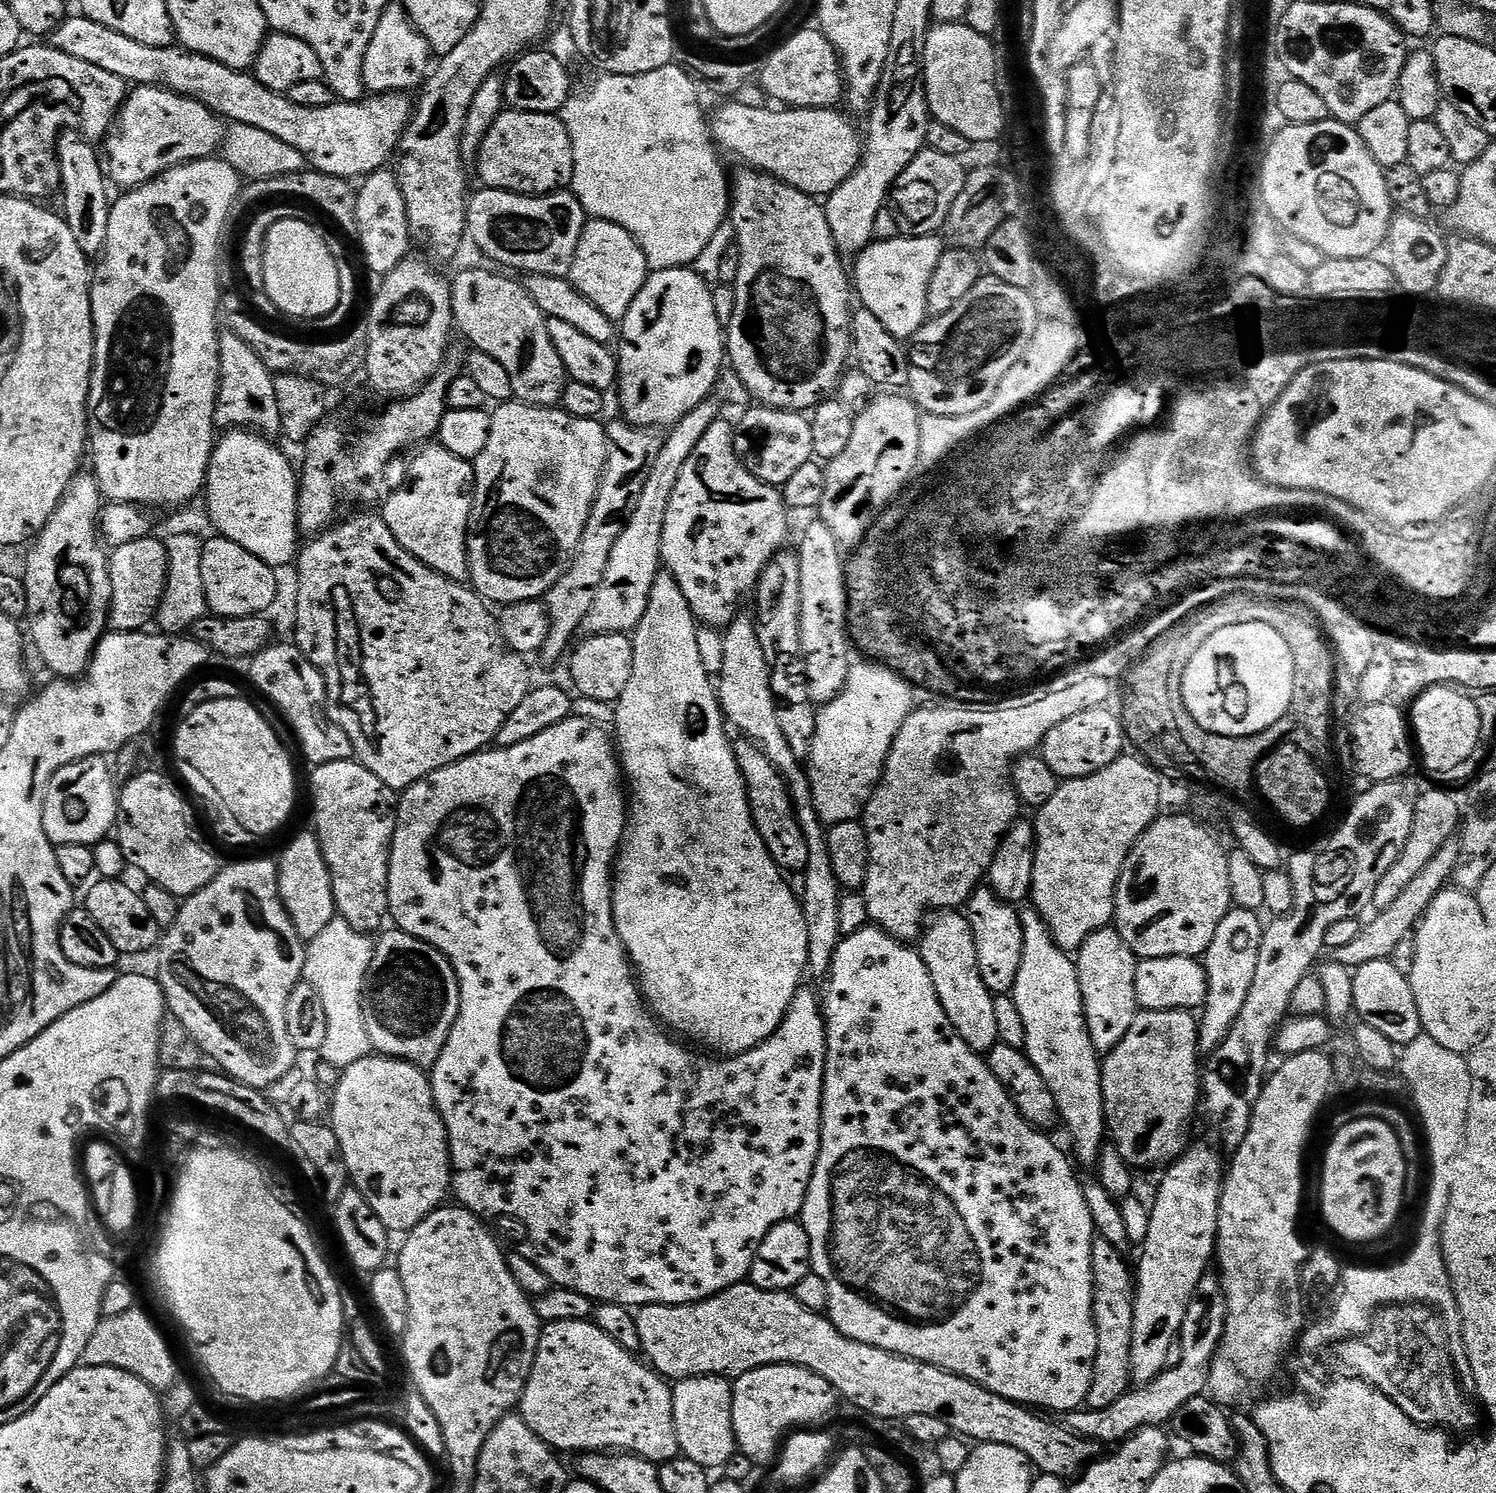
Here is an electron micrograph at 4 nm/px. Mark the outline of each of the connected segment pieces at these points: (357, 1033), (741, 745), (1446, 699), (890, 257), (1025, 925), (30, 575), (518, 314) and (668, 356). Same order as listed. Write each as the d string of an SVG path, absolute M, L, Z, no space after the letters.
M339 918L330 922L318 938L307 941L304 953L303 983L314 986L326 1011L326 1039L320 1051L321 1059L341 1070L362 1058L373 1055L370 1034L366 1034L364 1017L364 981L374 958L376 940L367 932L354 930L350 922Z
M740 738L734 744L736 761L744 775L750 810L754 818L754 826L758 826L758 834L762 834L762 842L766 842L766 850L770 850L770 858L788 874L803 873L807 862L807 844L803 837L802 826L796 817L788 784L781 773L771 764L770 759L755 744Z
M1432 686L1415 700L1410 708L1410 728L1414 733L1414 744L1418 756L1424 759L1424 772L1448 770L1466 758L1476 742L1476 733L1480 733L1478 709L1471 695L1452 686Z
M900 234L897 237L897 240L877 239L855 257L854 292L855 295L856 292L860 295L859 303L863 308L870 310L870 314L876 315L878 322L882 322L882 326L886 326L886 330L890 330L890 334L894 334L894 338L908 342L929 319L926 290L930 290L930 278L934 278L934 266L938 266L938 258L942 258L942 254L946 251L946 244L936 234L930 236Z
M1025 907L1020 912L1020 921L1024 935L1022 966L1018 966L1018 978L1010 995L1012 1001L1018 1006L1018 1014L1022 1014L1022 1026L1026 1026L1026 1042L1023 1049L1028 1053L1030 1062L1034 1062L1038 1074L1042 1074L1042 1078L1046 1078L1046 1086L1050 1086L1050 1094L1054 1094L1054 1102L1060 1112L1060 1120L1068 1127L1068 1136L1072 1139L1070 1152L1075 1163L1096 1166L1100 1163L1100 1150L1106 1143L1102 1056L1101 1053L1094 1050L1094 1042L1090 1042L1090 1034L1084 1017L1082 990L1078 986L1076 962L1069 953L1062 951L1056 945L1048 930L1048 925L1037 914L1035 908Z
M81 471L70 482L48 525L35 537L28 566L22 571L31 645L33 642L45 666L61 679L77 679L87 671L92 650L108 625L113 587L108 572L109 553L98 535L101 507L95 476L91 471Z
M468 268L451 277L450 283L455 327L472 343L475 351L490 354L490 358L494 358L494 362L510 374L513 397L521 404L535 404L542 408L559 405L564 398L564 385L569 383L568 371L562 366L562 358L558 358L558 350L554 350L554 342L550 342L548 320L540 313L538 306L534 306L524 287L488 268Z
M691 267L671 268L670 270L662 270L661 272L652 272L649 275L648 281L642 286L638 298L634 298L630 310L625 314L622 323L619 325L619 344L620 352L618 348L618 351L615 353L616 378L618 389L620 388L621 413L619 412L619 415L627 423L633 424L635 428L664 430L671 425L677 424L686 414L690 414L694 410L694 406L698 406L702 401L709 399L713 395L712 387L715 386L716 379L720 376L720 367L725 367L726 364L726 328L725 325L718 322L718 314L714 314L714 298L712 297L712 288L709 281L703 280Z

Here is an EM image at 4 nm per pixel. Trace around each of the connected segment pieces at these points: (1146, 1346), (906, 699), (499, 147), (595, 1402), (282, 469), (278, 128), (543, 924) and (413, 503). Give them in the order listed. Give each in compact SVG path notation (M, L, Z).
M1196 1144L1180 1153L1177 1160L1167 1165L1164 1177L1156 1188L1156 1201L1150 1204L1150 1234L1139 1249L1140 1265L1135 1265L1136 1301L1134 1302L1134 1326L1130 1342L1130 1370L1133 1385L1154 1382L1158 1374L1167 1368L1169 1347L1180 1339L1180 1331L1186 1322L1186 1310L1196 1297L1200 1279L1209 1271L1216 1254L1220 1195L1224 1189L1226 1160L1223 1160L1208 1144Z
M854 662L848 667L848 681L838 698L823 705L816 713L816 733L806 761L806 771L813 792L813 805L825 826L860 820L863 817L864 807L870 802L878 781L884 776L886 758L890 754L894 738L898 738L902 722L906 722L918 704L913 685L896 672L875 662L863 663Z
M505 110L494 122L494 126L490 126L490 134L486 134L480 156L474 164L475 167L480 167L479 183L483 187L516 192L520 196L551 196L552 193L567 189L571 185L574 174L574 150L570 134L559 115Z
M592 1320L554 1322L543 1325L540 1333L540 1345L536 1351L536 1361L532 1367L528 1384L524 1388L524 1397L520 1399L518 1412L524 1417L526 1426L530 1426L530 1430L534 1430L534 1434L538 1434L538 1438L545 1440L549 1448L560 1454L565 1454L564 1452L576 1452L575 1454L631 1454L640 1456L643 1460L651 1460L657 1466L681 1455L676 1437L676 1427L674 1426L674 1406L672 1405L672 1388L669 1381L661 1376L655 1368L645 1363L639 1355L623 1348L614 1337L604 1333Z
M228 430L215 441L212 457L208 463L208 479L204 482L202 500L208 503L208 516L215 531L230 542L238 542L242 550L250 550L254 558L266 562L272 569L293 563L298 556L298 529L296 507L298 506L298 472L280 448L271 444L267 435L251 430Z
M83 14L75 15L69 15L53 30L50 37L51 47L62 50L62 54L70 54L70 58L79 58L82 62L90 62L90 66L98 66L110 74L118 74L118 78L122 78L130 86L165 87L169 92L177 92L180 96L196 100L225 121L258 126L258 130L266 130L266 134L274 134L274 138L279 138L281 142L286 142L286 146L298 150L298 154L302 154L315 171L327 176L355 181L371 172L381 171L387 165L384 163L387 160L389 163L395 157L396 147L399 146L408 121L412 118L414 104L411 99L408 101L409 97L404 94L372 94L355 102L337 102L318 110L306 110L306 106L291 104L287 95L262 86L262 82L258 82L255 75L248 72L235 72L233 68L222 66L212 58L189 52L183 46L142 46L142 42L134 42L126 38L126 34L118 34L118 30L110 30L110 26L102 26L102 22L94 22Z
M573 714L567 720L558 722L558 726L550 726L550 730L542 730L542 734L534 734L534 738L530 738L526 742L518 742L509 748L496 746L491 750L475 752L473 756L440 768L434 774L419 780L414 786L403 789L396 810L392 853L388 859L388 914L391 923L396 923L393 925L399 931L437 948L452 963L452 969L456 971L458 978L460 1013L446 1038L446 1046L442 1046L442 1054L438 1058L438 1062L430 1069L432 1097L448 1131L448 1149L452 1155L451 1191L460 1199L457 1201L481 1218L509 1216L512 1220L521 1220L525 1230L528 1231L528 1241L524 1245L519 1245L518 1251L526 1258L530 1258L530 1262L534 1262L534 1266L546 1270L546 1274L550 1274L555 1287L578 1290L578 1294L600 1304L620 1304L629 1310L639 1310L648 1304L696 1304L700 1300L708 1300L711 1296L717 1296L720 1292L725 1292L727 1288L733 1288L736 1284L745 1283L749 1279L752 1271L752 1259L756 1257L756 1251L762 1238L766 1238L766 1234L770 1234L770 1230L774 1230L774 1226L778 1226L778 1222L797 1219L803 1213L806 1194L820 1153L820 1123L822 1122L822 1094L824 1093L828 1031L824 1025L821 997L817 993L815 996L808 986L801 986L790 1002L778 1030L773 1036L751 1048L749 1052L727 1058L713 1058L711 1055L708 1055L709 1057L699 1056L698 1053L691 1052L690 1049L683 1048L682 1045L675 1044L671 1040L673 1037L658 1023L657 1017L650 1011L641 989L634 979L634 969L629 961L628 952L624 949L624 943L620 941L620 935L614 926L612 917L614 861L624 839L625 823L626 788L622 783L622 769L613 737L609 733L607 736L594 721L583 720L579 714Z
M439 442L429 443L417 452L420 453L413 458L412 469L409 470L404 485L394 489L384 504L382 509L384 521L390 534L394 534L394 538L398 538L400 545L410 554L414 554L418 562L451 580L467 581L469 579L468 523L472 513L471 495L476 482L475 467L469 461L450 454L450 450L443 448Z

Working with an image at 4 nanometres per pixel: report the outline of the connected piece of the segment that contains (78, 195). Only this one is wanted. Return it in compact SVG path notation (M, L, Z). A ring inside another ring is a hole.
M61 134L56 139L56 161L60 167L58 192L59 195L64 195L63 218L85 256L96 258L104 251L113 201L108 200L110 184L106 179L106 168L102 163L101 153L97 149L96 153L92 148L95 147L89 146L75 134Z

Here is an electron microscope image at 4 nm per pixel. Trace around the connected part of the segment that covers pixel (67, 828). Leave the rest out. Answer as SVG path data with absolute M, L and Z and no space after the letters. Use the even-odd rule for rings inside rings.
M87 756L62 766L50 778L44 795L42 826L54 846L91 846L109 839L120 815L118 786L110 764L103 756Z

